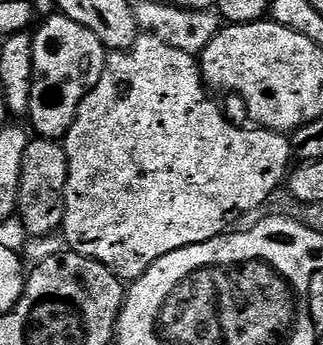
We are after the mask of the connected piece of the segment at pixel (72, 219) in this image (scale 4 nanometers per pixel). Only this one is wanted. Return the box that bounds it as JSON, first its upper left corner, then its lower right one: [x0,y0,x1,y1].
[62,35,294,282]

